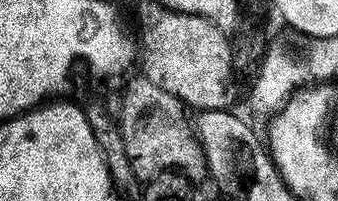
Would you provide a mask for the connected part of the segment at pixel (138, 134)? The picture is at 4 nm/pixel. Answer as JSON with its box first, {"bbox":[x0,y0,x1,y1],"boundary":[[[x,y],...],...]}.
{"bbox":[117,74,208,185],"boundary":[[[144,74],[136,75],[136,79],[126,80],[128,83],[123,87],[119,111],[117,107],[119,132],[125,141],[125,153],[129,157],[129,165],[133,165],[133,173],[140,181],[146,181],[156,173],[170,169],[199,185],[202,179],[208,178],[207,158],[189,115],[187,119],[184,104],[158,88]]]}

